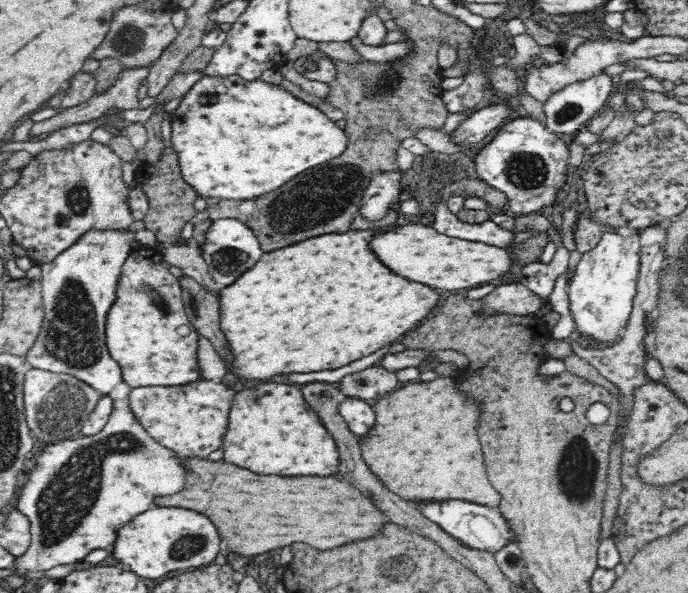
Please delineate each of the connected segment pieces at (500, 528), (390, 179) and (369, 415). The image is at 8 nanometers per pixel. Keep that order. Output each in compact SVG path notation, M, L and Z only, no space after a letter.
M432 498L432 500L416 500L414 504L426 518L433 520L446 532L456 536L472 548L482 548L492 553L498 550L510 536L508 533L510 528L506 519L496 508L458 499L436 500Z
M400 171L382 173L382 176L374 178L372 186L367 189L361 213L368 219L384 216L388 208L392 208L396 202L404 200L399 195L399 185L402 173Z
M343 399L339 413L358 442L370 436L377 421L373 405L358 399Z

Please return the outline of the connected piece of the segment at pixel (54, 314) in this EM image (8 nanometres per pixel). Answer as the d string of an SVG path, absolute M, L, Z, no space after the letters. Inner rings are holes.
M88 232L74 247L40 266L44 324L34 346L25 354L40 370L64 373L88 384L101 396L100 402L82 424L79 436L98 434L112 412L108 394L124 382L123 370L107 347L107 320L114 308L122 265L131 253L129 236L118 232Z

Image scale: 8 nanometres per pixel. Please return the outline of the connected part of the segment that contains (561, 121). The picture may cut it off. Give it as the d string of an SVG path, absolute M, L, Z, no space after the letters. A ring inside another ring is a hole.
M596 74L590 78L582 78L566 84L564 88L550 94L543 103L544 126L554 134L573 134L586 130L591 120L602 110L610 99L612 81L609 75Z

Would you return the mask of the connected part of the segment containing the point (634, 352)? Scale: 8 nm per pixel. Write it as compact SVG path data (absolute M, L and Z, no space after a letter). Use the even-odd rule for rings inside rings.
M638 284L638 296L633 298L633 308L629 319L626 322L626 332L623 337L618 337L613 346L603 349L582 348L578 342L570 337L562 339L570 344L573 354L580 356L582 360L592 364L596 370L606 380L614 383L618 388L618 422L616 430L612 436L613 442L620 442L629 431L629 422L634 410L634 401L636 400L636 393L638 388L648 384L651 380L645 373L646 356L646 326L644 326L644 314L646 310L652 310L654 306L654 298L658 298L658 288L656 284Z

